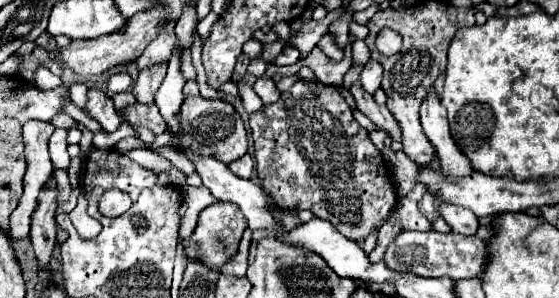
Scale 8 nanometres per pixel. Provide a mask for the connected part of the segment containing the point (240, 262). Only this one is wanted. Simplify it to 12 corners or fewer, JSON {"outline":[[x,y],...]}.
{"outline":[[244,230],[238,254],[222,268],[230,276],[246,274],[246,258],[252,240]]}

